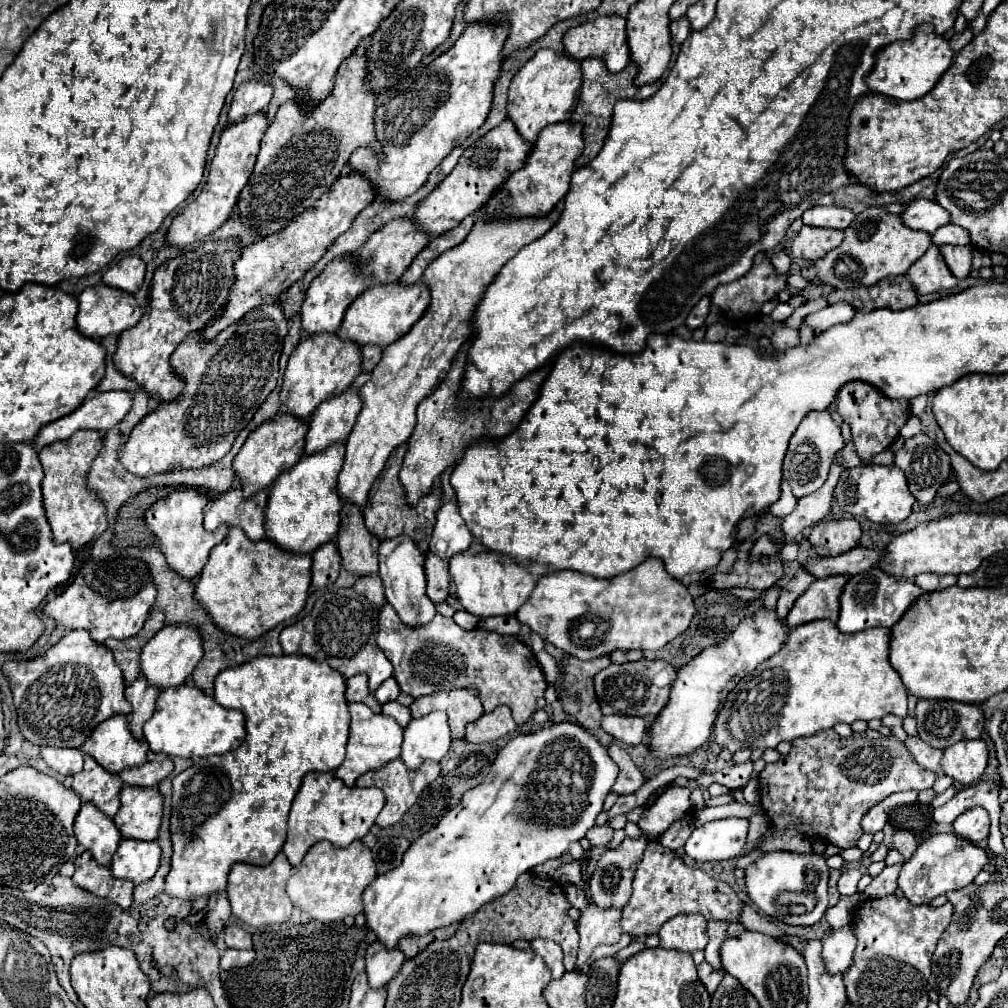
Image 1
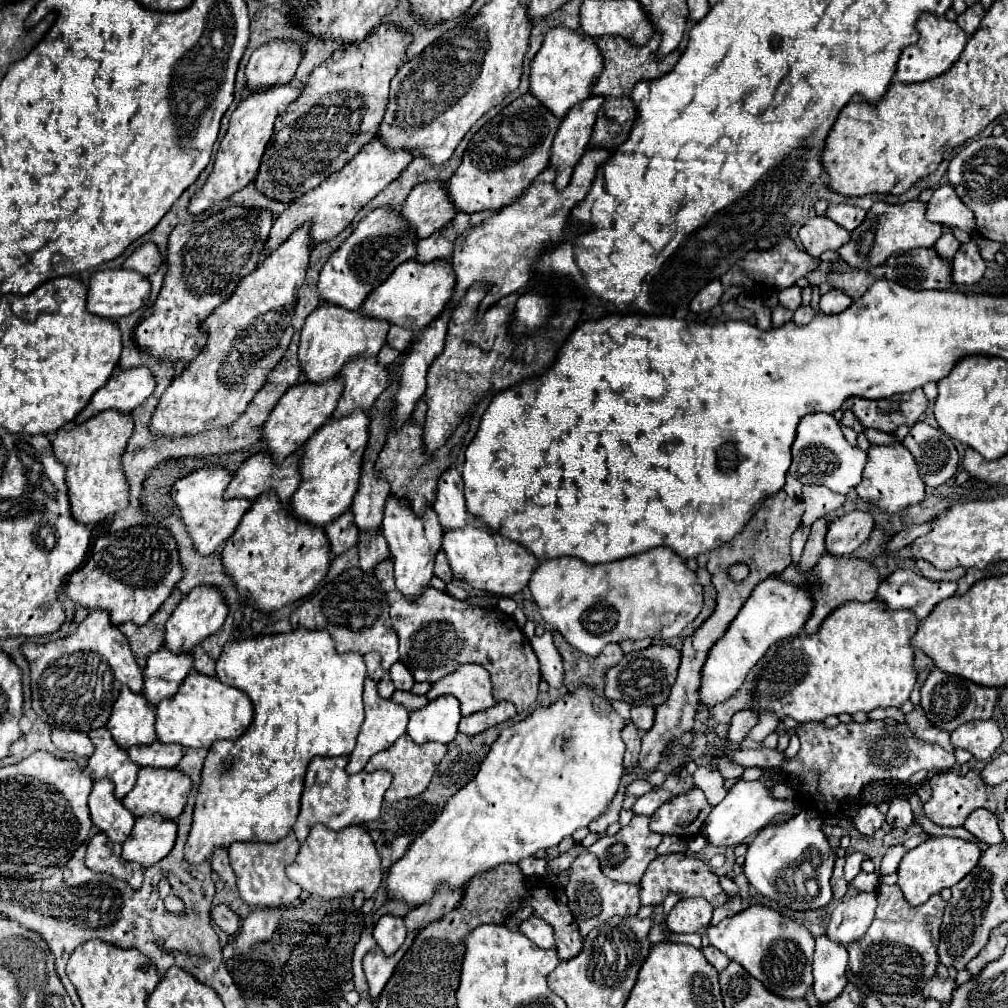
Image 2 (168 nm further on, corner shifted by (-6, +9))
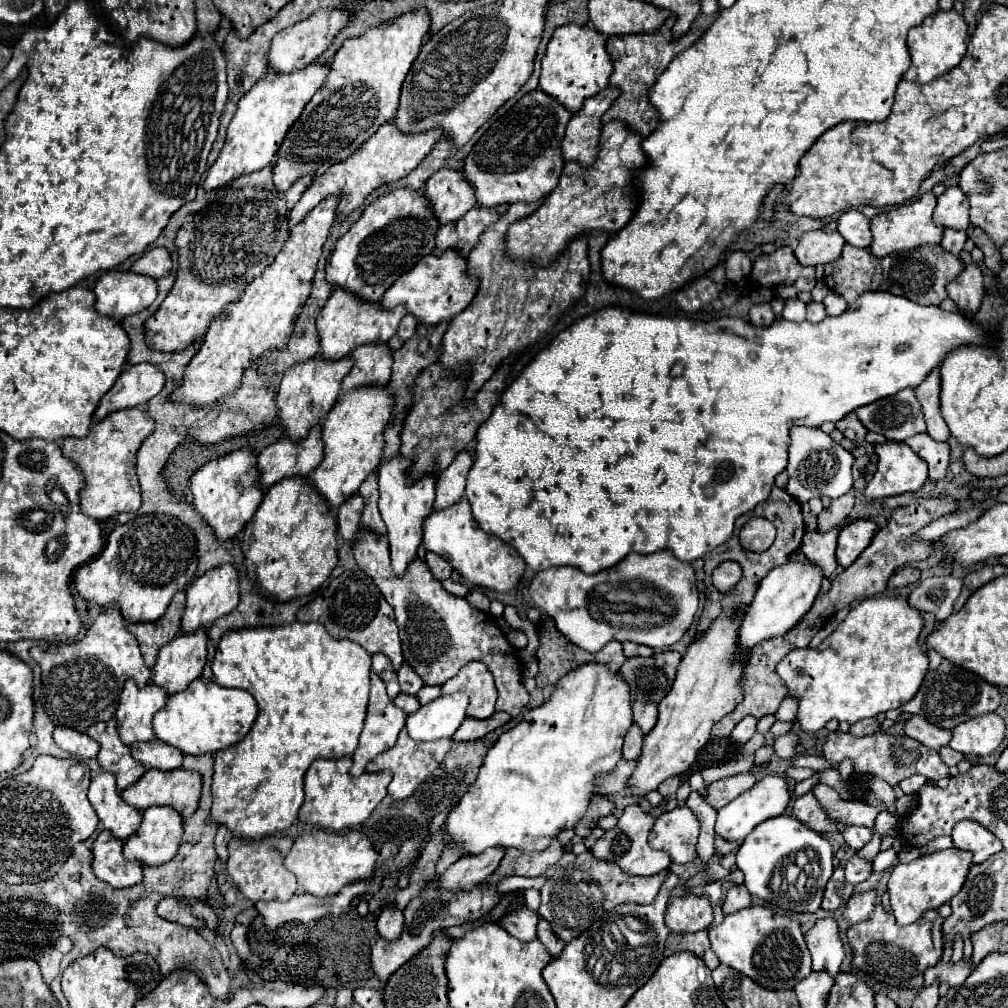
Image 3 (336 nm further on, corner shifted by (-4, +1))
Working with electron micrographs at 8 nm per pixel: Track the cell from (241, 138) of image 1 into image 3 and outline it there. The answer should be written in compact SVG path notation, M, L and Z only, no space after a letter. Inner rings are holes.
M311 63L305 69L299 69L295 73L279 73L275 69L269 69L247 95L241 97L237 105L237 113L227 129L225 145L217 157L217 161L211 165L207 179L203 183L205 191L219 189L233 179L241 177L243 173L253 173L263 169L265 165L273 163L275 153L279 151L287 131L291 125L299 119L305 105L311 101L315 91L325 83L329 75L329 63Z

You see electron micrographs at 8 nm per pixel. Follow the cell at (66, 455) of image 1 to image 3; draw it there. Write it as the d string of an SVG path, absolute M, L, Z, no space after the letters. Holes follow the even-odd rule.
M121 409L95 423L85 439L65 439L63 455L81 465L87 487L81 493L81 509L93 519L109 519L123 511L137 511L141 505L141 487L135 471L135 455L145 437L155 429L153 417L139 409Z

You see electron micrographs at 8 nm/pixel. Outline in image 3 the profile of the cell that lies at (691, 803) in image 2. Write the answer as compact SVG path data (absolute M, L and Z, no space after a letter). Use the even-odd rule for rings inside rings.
M675 807L673 811L657 817L657 821L653 825L653 835L655 837L649 839L651 847L669 853L673 863L689 863L697 857L695 845L697 845L697 837L699 837L699 821L689 807Z

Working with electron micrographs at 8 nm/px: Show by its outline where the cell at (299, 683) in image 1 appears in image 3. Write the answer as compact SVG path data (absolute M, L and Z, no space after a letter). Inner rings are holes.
M293 621L293 623L287 623L287 625L273 625L273 627L257 627L257 629L235 629L231 633L225 633L217 645L217 651L215 651L215 659L213 659L213 675L215 675L215 681L223 687L237 687L237 689L245 689L249 691L257 705L259 705L259 717L255 721L255 725L251 727L251 731L245 735L243 741L239 741L237 745L233 747L227 747L219 753L215 753L215 775L213 775L213 809L211 809L211 819L215 823L223 823L231 829L231 833L235 837L241 837L241 839L261 839L261 837L267 837L271 833L279 833L279 831L285 831L293 825L293 821L297 819L297 811L303 803L303 777L309 769L309 765L319 759L319 757L325 757L325 759L339 759L339 757L347 757L347 755L353 755L355 747L357 747L357 741L359 741L359 735L361 735L361 729L363 729L363 721L365 721L365 715L367 715L367 701L369 701L369 673L371 673L371 655L355 641L349 641L349 639L333 639L327 629L319 623L299 623L299 621Z

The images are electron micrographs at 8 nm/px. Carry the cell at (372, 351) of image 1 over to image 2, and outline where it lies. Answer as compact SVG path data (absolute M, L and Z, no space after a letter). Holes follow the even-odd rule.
M391 327L387 333L387 347L397 349L397 351L405 351L411 339L413 339L413 333L405 333L405 329Z

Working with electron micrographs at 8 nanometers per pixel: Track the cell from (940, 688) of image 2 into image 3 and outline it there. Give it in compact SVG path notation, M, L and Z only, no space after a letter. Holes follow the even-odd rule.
M943 659L943 663L935 671L927 671L923 685L919 687L915 697L907 705L901 707L901 711L909 713L909 715L921 715L929 723L939 725L943 729L953 729L955 725L971 719L971 717L991 713L997 707L999 707L999 689L995 685L991 685L991 683L983 681L983 677Z

